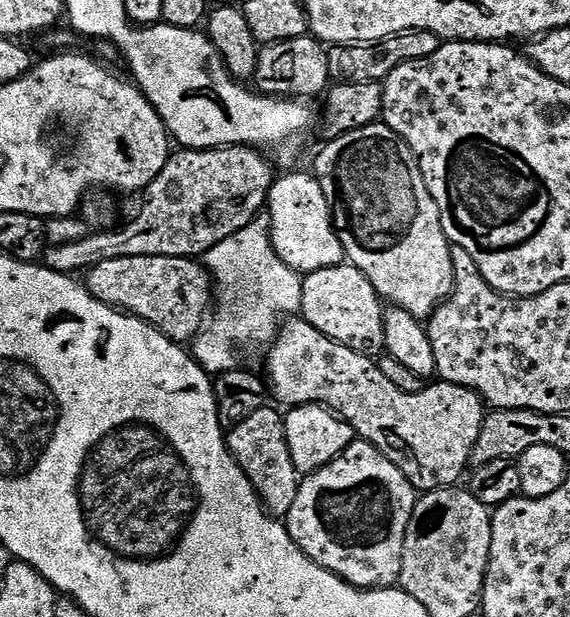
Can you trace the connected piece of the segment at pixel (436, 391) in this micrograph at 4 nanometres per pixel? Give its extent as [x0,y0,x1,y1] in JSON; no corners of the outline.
[266,316,486,492]

